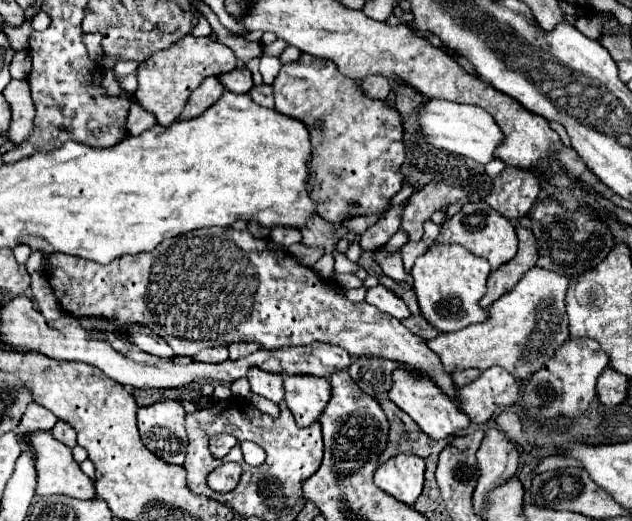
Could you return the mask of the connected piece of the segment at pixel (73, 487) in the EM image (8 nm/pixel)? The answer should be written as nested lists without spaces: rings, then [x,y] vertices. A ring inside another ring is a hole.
[[[50,433],[32,435],[28,441],[30,441],[30,445],[34,447],[34,453],[36,453],[36,471],[38,471],[36,495],[50,497],[50,495],[60,493],[60,495],[68,495],[68,497],[74,497],[74,499],[94,499],[96,497],[94,481],[88,475],[82,473],[80,465],[72,457],[70,447],[56,441]]]

